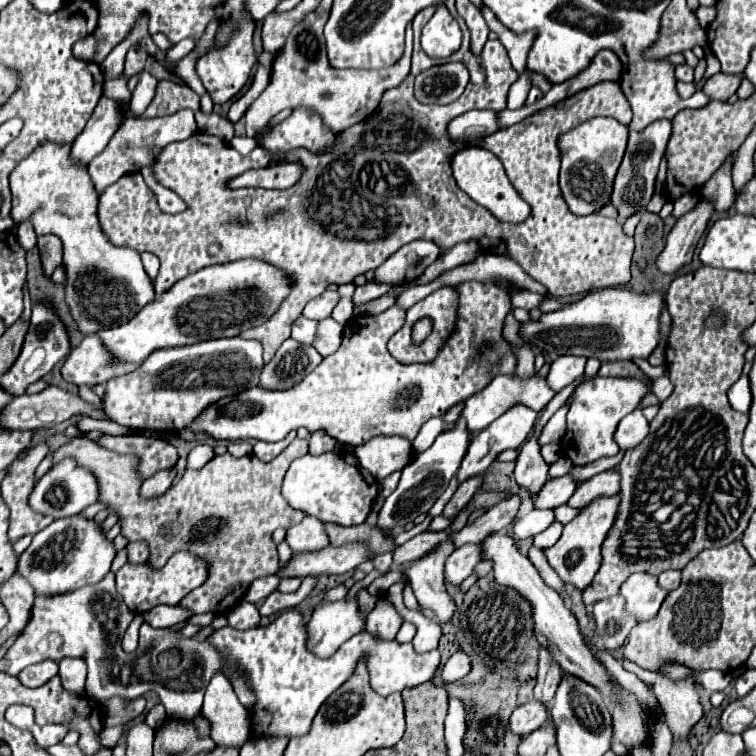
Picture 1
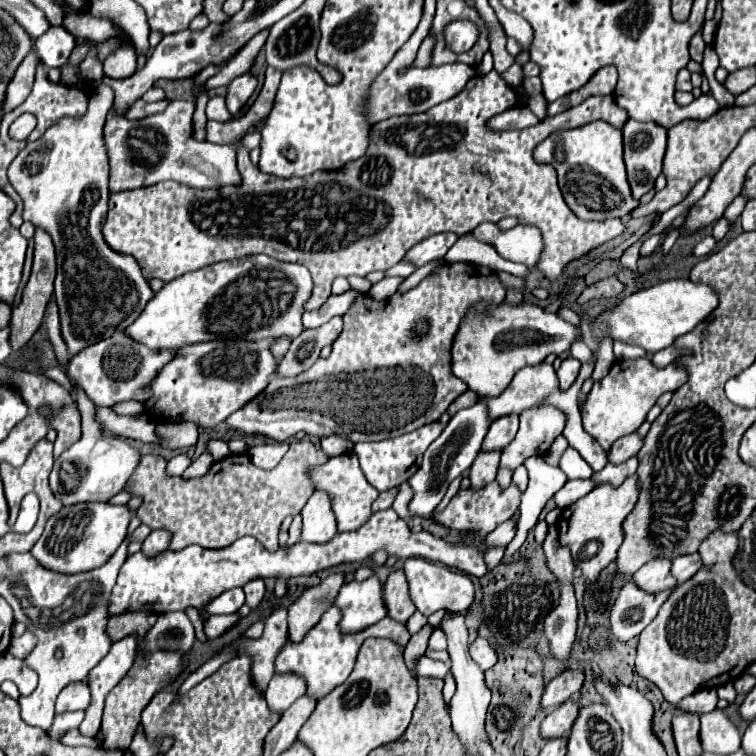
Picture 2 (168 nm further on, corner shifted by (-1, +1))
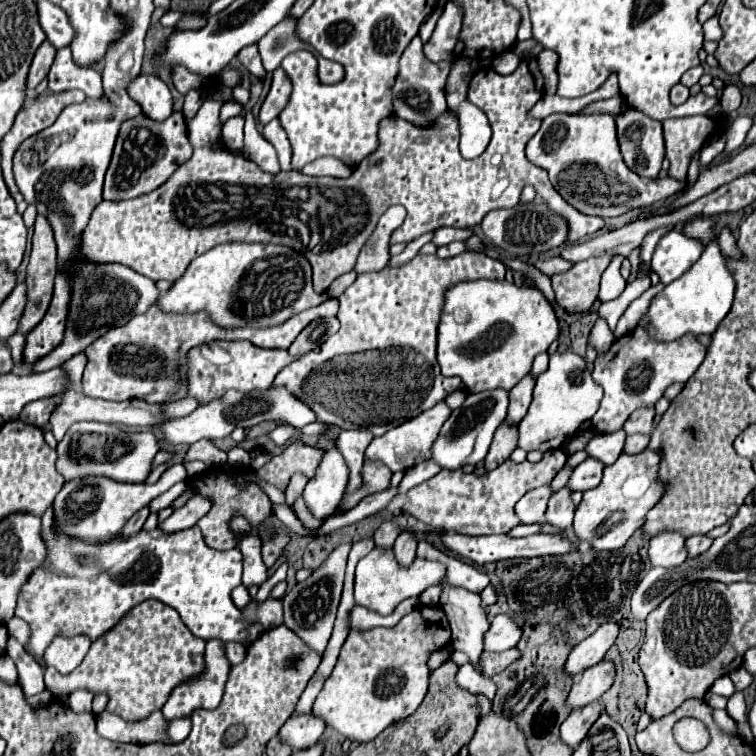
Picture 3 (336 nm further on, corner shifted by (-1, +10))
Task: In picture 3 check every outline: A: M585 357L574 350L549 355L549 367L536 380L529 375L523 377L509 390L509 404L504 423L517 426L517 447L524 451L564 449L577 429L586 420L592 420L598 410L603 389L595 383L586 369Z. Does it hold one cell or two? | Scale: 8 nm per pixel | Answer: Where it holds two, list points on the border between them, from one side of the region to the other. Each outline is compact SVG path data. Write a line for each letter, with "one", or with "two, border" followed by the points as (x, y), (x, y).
A: two, border (535, 380), (531, 400), (517, 426)

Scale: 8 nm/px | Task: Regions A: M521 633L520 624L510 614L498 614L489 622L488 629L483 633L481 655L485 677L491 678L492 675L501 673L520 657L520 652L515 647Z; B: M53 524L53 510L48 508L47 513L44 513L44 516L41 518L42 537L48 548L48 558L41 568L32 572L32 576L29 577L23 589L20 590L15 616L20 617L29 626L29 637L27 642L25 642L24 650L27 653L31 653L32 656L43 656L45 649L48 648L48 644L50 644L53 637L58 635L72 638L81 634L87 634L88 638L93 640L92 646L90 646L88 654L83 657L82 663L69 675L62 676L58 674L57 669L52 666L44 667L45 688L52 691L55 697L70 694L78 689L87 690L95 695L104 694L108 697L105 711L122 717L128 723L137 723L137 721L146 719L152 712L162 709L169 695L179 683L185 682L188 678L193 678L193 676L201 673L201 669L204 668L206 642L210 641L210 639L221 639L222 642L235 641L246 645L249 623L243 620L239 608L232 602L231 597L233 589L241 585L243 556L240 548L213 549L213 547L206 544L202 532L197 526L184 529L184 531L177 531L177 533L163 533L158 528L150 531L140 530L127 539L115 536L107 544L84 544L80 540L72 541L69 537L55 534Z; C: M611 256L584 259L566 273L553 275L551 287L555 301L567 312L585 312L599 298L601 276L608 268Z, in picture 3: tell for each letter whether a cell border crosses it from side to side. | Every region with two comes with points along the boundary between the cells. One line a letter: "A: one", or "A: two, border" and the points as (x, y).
A: two, border (514, 648), (512, 647), (500, 652), (483, 652)
B: two, border (93, 640), (132, 606), (147, 598), (156, 598), (171, 606), (183, 624), (206, 641)
C: one

